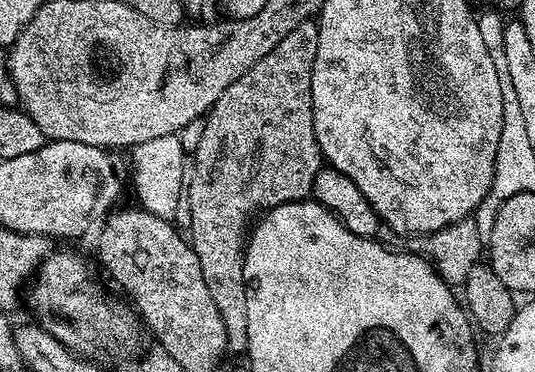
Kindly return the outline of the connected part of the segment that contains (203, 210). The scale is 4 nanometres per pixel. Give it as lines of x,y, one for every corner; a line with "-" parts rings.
308,20
295,26
295,30
291,30
291,34
287,34
287,38
283,38
283,42
279,42
279,46
275,46
267,58
259,58
259,62
255,62
247,74
231,82
231,86
219,94
204,117
205,125
197,136
197,149
191,152
191,171
187,176
187,236
195,250
195,258
199,258
203,282
207,282
207,291
219,309
219,318
223,318
230,353
244,353
247,346
247,294
243,282
243,266
251,221
262,210
310,199
315,178
323,167
321,148
315,138
311,102
311,70
315,66
315,50
319,50
316,23

